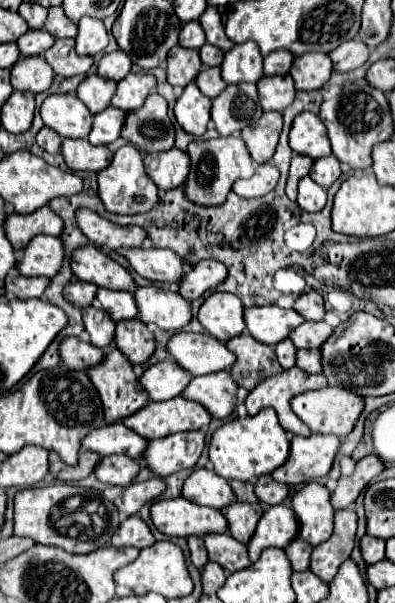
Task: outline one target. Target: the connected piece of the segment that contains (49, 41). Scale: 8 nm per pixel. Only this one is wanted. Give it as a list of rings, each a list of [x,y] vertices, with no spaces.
[[[30,29],[18,41],[18,49],[22,55],[42,55],[54,45],[54,37],[46,29]]]

